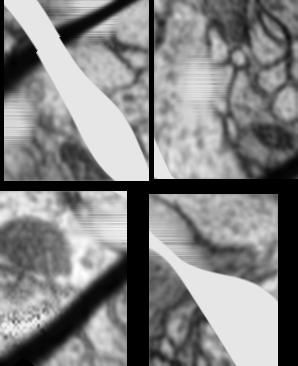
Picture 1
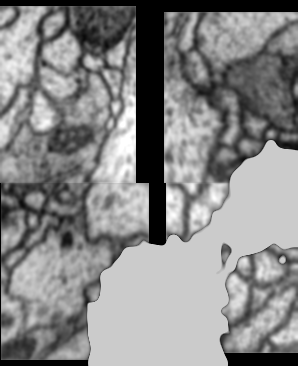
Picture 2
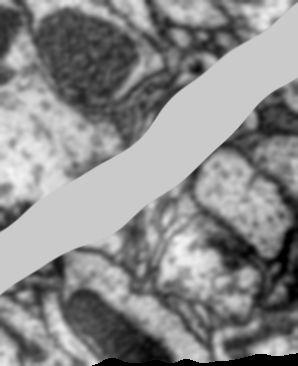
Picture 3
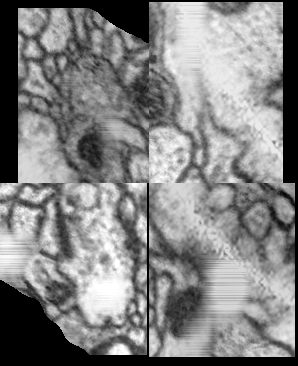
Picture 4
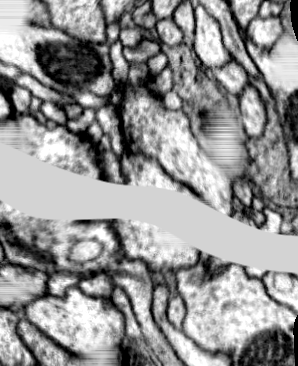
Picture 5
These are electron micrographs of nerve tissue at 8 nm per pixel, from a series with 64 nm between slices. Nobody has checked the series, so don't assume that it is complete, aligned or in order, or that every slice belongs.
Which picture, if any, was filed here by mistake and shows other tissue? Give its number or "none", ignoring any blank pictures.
3

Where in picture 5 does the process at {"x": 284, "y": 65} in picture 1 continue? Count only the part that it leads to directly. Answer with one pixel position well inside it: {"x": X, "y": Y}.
{"x": 233, "y": 77}

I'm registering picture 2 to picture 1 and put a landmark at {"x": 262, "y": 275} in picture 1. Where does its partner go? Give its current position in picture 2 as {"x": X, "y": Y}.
{"x": 217, "y": 97}

